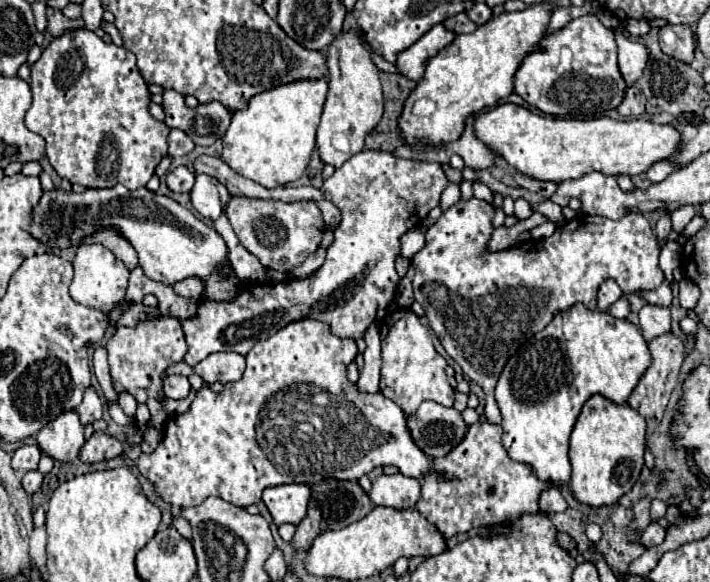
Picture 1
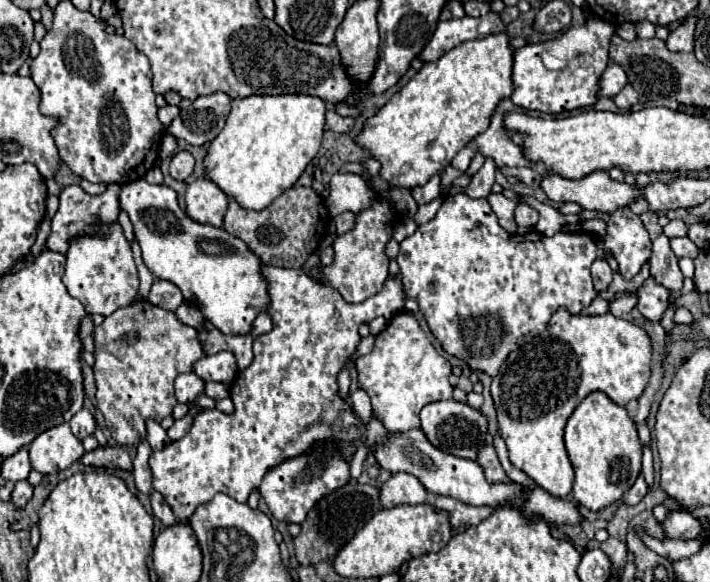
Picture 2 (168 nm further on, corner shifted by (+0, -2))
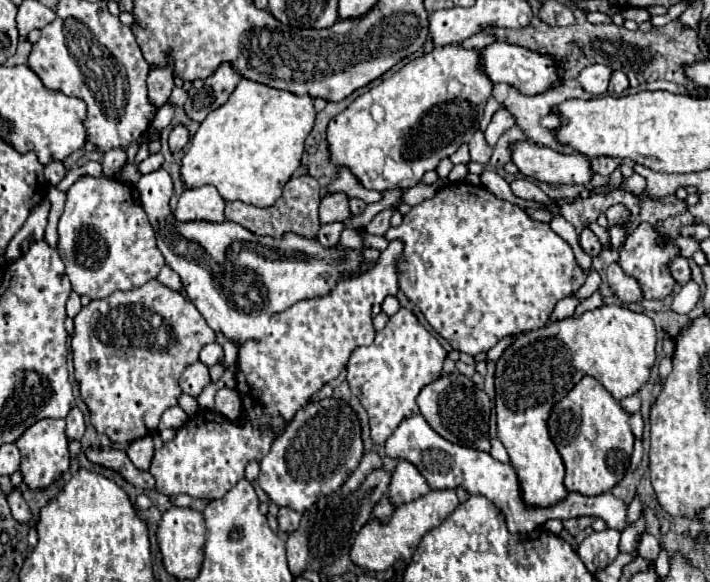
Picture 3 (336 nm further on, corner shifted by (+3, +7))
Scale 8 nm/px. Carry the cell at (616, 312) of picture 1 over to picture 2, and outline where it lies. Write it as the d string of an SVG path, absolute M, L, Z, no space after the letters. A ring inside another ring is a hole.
M596 297L592 301L592 305L588 309L584 309L582 313L586 313L586 315L606 315L608 311L610 311L610 301L606 301L602 297Z

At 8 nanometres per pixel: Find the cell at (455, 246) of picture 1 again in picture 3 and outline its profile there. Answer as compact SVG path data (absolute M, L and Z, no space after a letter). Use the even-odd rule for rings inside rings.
M451 182L447 186L443 186L431 200L425 200L417 206L411 208L411 212L403 218L401 226L397 228L389 228L385 232L385 238L387 240L403 240L405 244L405 250L403 250L403 256L401 256L401 262L397 266L397 276L399 276L399 288L405 292L405 296L415 302L421 312L425 314L427 322L433 326L435 332L439 332L455 350L459 352L465 352L465 354L479 354L479 352L489 352L501 338L505 336L511 336L511 334L519 334L519 332L531 332L531 330L537 330L537 328L543 328L547 322L549 322L549 314L553 312L555 308L555 302L559 302L561 298L569 296L571 292L575 292L583 282L585 282L585 276L587 272L583 272L573 256L573 250L571 246L561 238L557 236L549 224L543 224L543 222L533 222L517 204L511 204L511 202L505 202L505 200L499 200L495 198L495 194L491 194L485 186L475 186L475 184L469 184L469 182Z

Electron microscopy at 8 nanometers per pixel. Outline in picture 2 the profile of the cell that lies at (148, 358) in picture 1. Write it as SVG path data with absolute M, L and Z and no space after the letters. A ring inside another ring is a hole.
M138 301L120 307L94 329L96 345L96 399L98 409L106 419L110 435L120 445L136 445L146 429L144 421L152 417L160 421L172 415L174 405L174 379L192 371L192 363L204 357L196 339L196 329L180 323L172 311L156 307L148 301Z

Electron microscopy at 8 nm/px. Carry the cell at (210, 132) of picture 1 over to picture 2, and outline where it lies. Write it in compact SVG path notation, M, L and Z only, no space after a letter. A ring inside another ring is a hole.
M214 93L200 97L188 109L182 109L166 131L190 145L204 145L216 139L216 135L224 129L228 115L230 97L224 93Z

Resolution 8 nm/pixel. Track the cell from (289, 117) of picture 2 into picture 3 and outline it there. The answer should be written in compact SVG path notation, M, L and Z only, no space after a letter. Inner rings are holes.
M243 78L239 86L233 90L229 100L215 108L201 124L195 136L191 138L189 150L181 160L181 182L185 188L199 188L211 184L217 188L225 202L241 200L245 204L253 204L259 208L271 206L283 192L283 186L291 178L291 174L301 164L303 144L309 136L315 122L315 108L311 96L297 96L285 90L277 90L253 80Z

